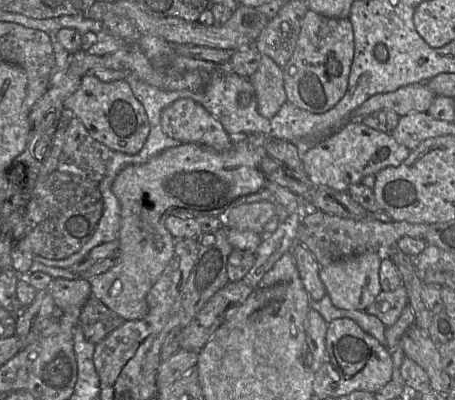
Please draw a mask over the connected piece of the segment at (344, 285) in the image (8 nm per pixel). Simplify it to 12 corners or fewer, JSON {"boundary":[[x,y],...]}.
{"boundary":[[382,253],[321,267],[334,306],[365,310],[382,291]]}

